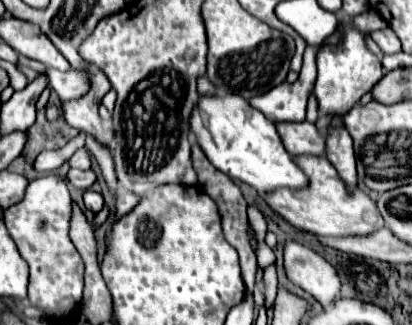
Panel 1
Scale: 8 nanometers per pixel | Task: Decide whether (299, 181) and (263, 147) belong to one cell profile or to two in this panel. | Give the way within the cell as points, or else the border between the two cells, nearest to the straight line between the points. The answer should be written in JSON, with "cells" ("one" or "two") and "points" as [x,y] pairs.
{"cells":"one","points":[[282,177]]}

